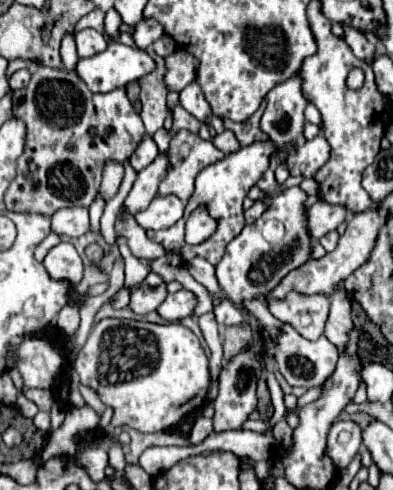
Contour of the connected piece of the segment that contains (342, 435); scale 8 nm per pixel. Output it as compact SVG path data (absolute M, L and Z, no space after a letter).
M338 421L328 431L326 455L332 459L336 469L342 469L352 461L360 445L360 427L354 421Z

